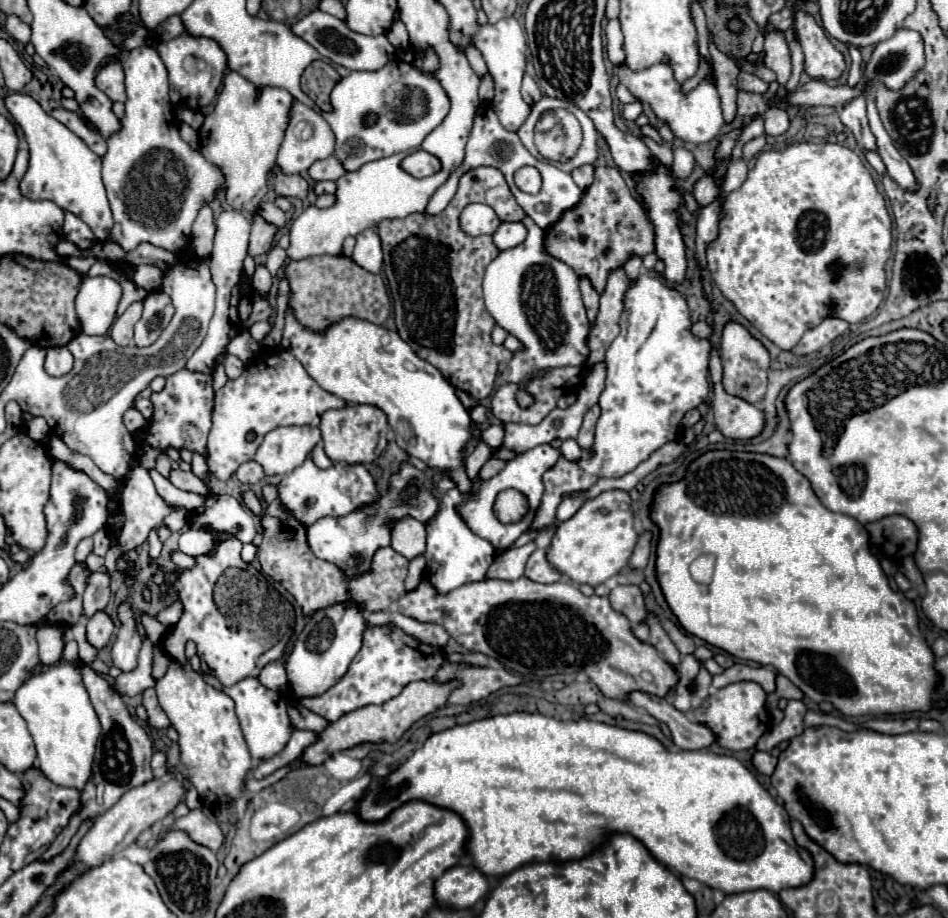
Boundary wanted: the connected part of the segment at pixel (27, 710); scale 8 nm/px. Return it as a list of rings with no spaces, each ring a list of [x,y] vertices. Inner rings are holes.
[[[61,660],[41,674],[33,674],[19,686],[13,704],[35,740],[39,770],[59,786],[77,786],[77,790],[83,790],[91,774],[101,724],[97,722],[97,714],[89,702],[77,666]]]

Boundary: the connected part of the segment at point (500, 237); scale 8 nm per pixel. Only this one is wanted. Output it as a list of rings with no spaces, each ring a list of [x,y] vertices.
[[[503,222],[497,232],[493,234],[493,242],[499,250],[507,250],[513,248],[517,244],[521,244],[527,236],[527,230],[523,226],[523,222]]]

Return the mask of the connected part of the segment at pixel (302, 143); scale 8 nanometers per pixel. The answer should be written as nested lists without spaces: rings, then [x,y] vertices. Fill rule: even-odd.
[[[295,100],[291,106],[289,128],[285,132],[281,148],[277,152],[277,166],[281,168],[281,172],[299,174],[299,172],[307,170],[313,162],[331,156],[333,148],[335,148],[335,134],[333,134],[331,126],[327,124],[327,120],[321,114],[317,114],[315,110],[311,110],[309,106]],[[299,120],[313,124],[315,132],[309,140],[299,140],[293,132],[293,126]]]

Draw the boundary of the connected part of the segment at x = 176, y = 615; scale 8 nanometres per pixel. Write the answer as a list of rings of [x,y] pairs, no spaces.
[[[175,601],[163,611],[159,612],[156,618],[165,626],[174,626],[183,613],[183,606],[180,601]]]

